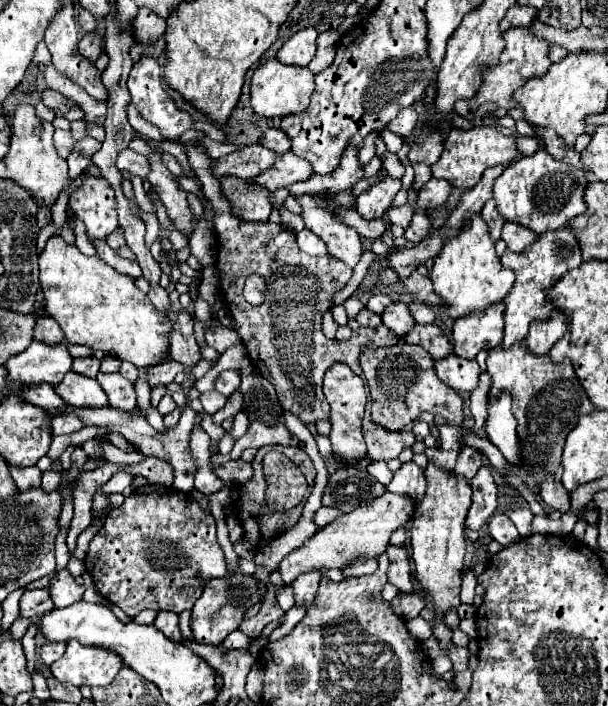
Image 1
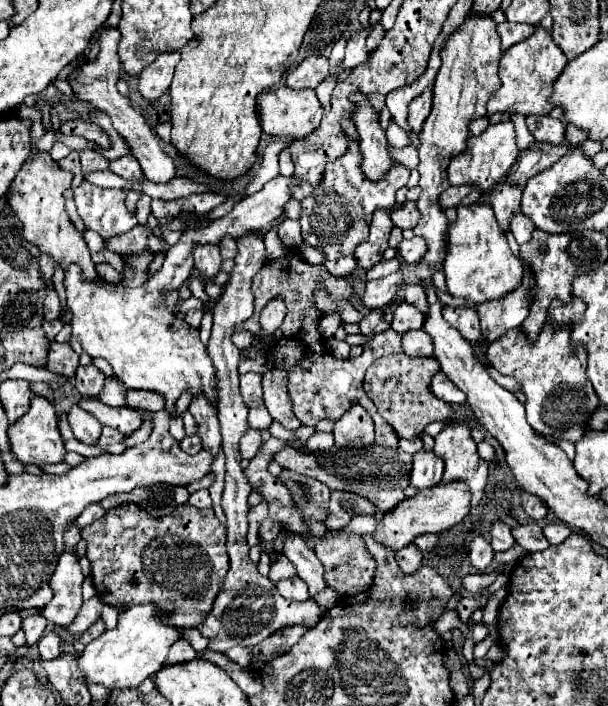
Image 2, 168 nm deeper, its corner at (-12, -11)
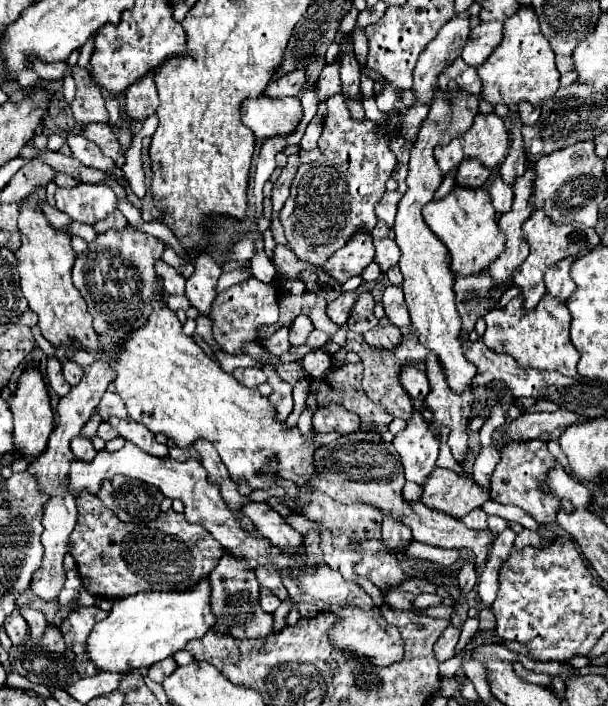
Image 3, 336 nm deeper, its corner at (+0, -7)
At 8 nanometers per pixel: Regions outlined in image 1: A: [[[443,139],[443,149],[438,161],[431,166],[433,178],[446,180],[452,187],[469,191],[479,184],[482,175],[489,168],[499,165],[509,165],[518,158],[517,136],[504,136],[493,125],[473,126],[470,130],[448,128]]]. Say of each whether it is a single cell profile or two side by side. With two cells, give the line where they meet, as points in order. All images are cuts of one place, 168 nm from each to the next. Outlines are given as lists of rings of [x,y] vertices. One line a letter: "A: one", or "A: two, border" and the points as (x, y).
A: one

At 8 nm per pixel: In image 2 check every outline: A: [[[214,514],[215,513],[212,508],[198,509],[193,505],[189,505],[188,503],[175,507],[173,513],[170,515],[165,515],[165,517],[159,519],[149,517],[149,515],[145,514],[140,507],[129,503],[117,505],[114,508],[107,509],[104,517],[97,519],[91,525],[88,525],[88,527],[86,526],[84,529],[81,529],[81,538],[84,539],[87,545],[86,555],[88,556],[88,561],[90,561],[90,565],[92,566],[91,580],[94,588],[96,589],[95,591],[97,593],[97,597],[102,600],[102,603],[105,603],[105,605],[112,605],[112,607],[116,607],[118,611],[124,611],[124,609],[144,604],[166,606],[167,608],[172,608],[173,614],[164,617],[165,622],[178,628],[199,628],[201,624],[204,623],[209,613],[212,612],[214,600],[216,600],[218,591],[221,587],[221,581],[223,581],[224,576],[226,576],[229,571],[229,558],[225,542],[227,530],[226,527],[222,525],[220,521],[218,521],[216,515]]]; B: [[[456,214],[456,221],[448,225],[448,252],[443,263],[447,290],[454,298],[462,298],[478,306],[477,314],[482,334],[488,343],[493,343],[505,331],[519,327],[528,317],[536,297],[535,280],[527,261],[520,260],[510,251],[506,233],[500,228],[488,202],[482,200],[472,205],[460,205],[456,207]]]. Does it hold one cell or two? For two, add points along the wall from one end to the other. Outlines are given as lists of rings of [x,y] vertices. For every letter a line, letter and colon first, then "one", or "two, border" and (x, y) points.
A: one
B: two, border (523, 261), (521, 263), (521, 282), (513, 290), (498, 298), (484, 301), (478, 306)

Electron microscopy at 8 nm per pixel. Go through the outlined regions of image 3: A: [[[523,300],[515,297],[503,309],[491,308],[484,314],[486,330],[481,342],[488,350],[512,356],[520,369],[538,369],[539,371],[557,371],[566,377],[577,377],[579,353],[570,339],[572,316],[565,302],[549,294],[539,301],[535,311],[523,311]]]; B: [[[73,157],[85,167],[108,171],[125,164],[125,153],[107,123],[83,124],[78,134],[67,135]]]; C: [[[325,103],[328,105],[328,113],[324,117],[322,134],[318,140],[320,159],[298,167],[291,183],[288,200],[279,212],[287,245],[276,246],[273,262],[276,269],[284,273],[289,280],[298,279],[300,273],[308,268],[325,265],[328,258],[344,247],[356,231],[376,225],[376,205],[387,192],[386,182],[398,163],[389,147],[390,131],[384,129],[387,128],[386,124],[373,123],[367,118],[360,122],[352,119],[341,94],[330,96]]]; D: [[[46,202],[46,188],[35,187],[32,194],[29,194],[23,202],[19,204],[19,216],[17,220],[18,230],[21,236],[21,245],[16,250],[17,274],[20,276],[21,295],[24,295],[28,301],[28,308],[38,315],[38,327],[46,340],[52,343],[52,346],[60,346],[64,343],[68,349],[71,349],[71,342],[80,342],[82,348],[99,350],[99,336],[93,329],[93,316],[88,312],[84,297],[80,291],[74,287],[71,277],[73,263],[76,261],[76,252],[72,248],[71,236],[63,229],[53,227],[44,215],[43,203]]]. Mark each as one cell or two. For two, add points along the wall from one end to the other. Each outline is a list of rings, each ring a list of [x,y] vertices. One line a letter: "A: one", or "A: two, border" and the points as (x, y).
A: one
B: two, border (78, 134), (91, 140), (117, 166)
C: two, border (286, 246), (297, 256), (308, 267)
D: one

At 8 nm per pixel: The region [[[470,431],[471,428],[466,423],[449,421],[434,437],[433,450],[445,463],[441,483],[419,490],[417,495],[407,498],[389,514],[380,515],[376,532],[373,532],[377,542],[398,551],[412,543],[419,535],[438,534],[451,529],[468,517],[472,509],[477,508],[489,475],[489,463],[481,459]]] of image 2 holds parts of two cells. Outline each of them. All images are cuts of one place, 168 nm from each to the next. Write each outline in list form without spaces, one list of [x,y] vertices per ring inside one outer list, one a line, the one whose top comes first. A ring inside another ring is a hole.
[[[449,421],[446,427],[434,437],[435,445],[433,450],[445,463],[444,474],[441,482],[460,481],[469,487],[471,492],[471,508],[475,509],[479,505],[486,486],[489,475],[489,463],[481,459],[477,444],[472,439],[471,428],[466,423]]]
[[[460,481],[441,482],[429,489],[419,490],[417,495],[407,498],[389,514],[380,515],[373,537],[385,547],[398,551],[419,535],[438,534],[451,529],[468,517],[471,511],[471,492],[466,484]]]

